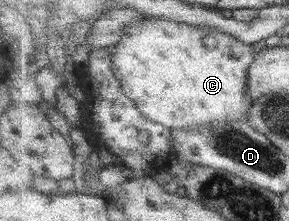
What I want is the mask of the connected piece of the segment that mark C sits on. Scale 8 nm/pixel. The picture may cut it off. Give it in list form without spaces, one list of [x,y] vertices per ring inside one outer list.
[[[151,17],[126,25],[122,38],[114,46],[112,60],[124,94],[136,101],[141,113],[170,130],[182,130],[247,119],[247,110],[253,105],[246,95],[248,71],[256,54],[251,45],[221,30]]]

